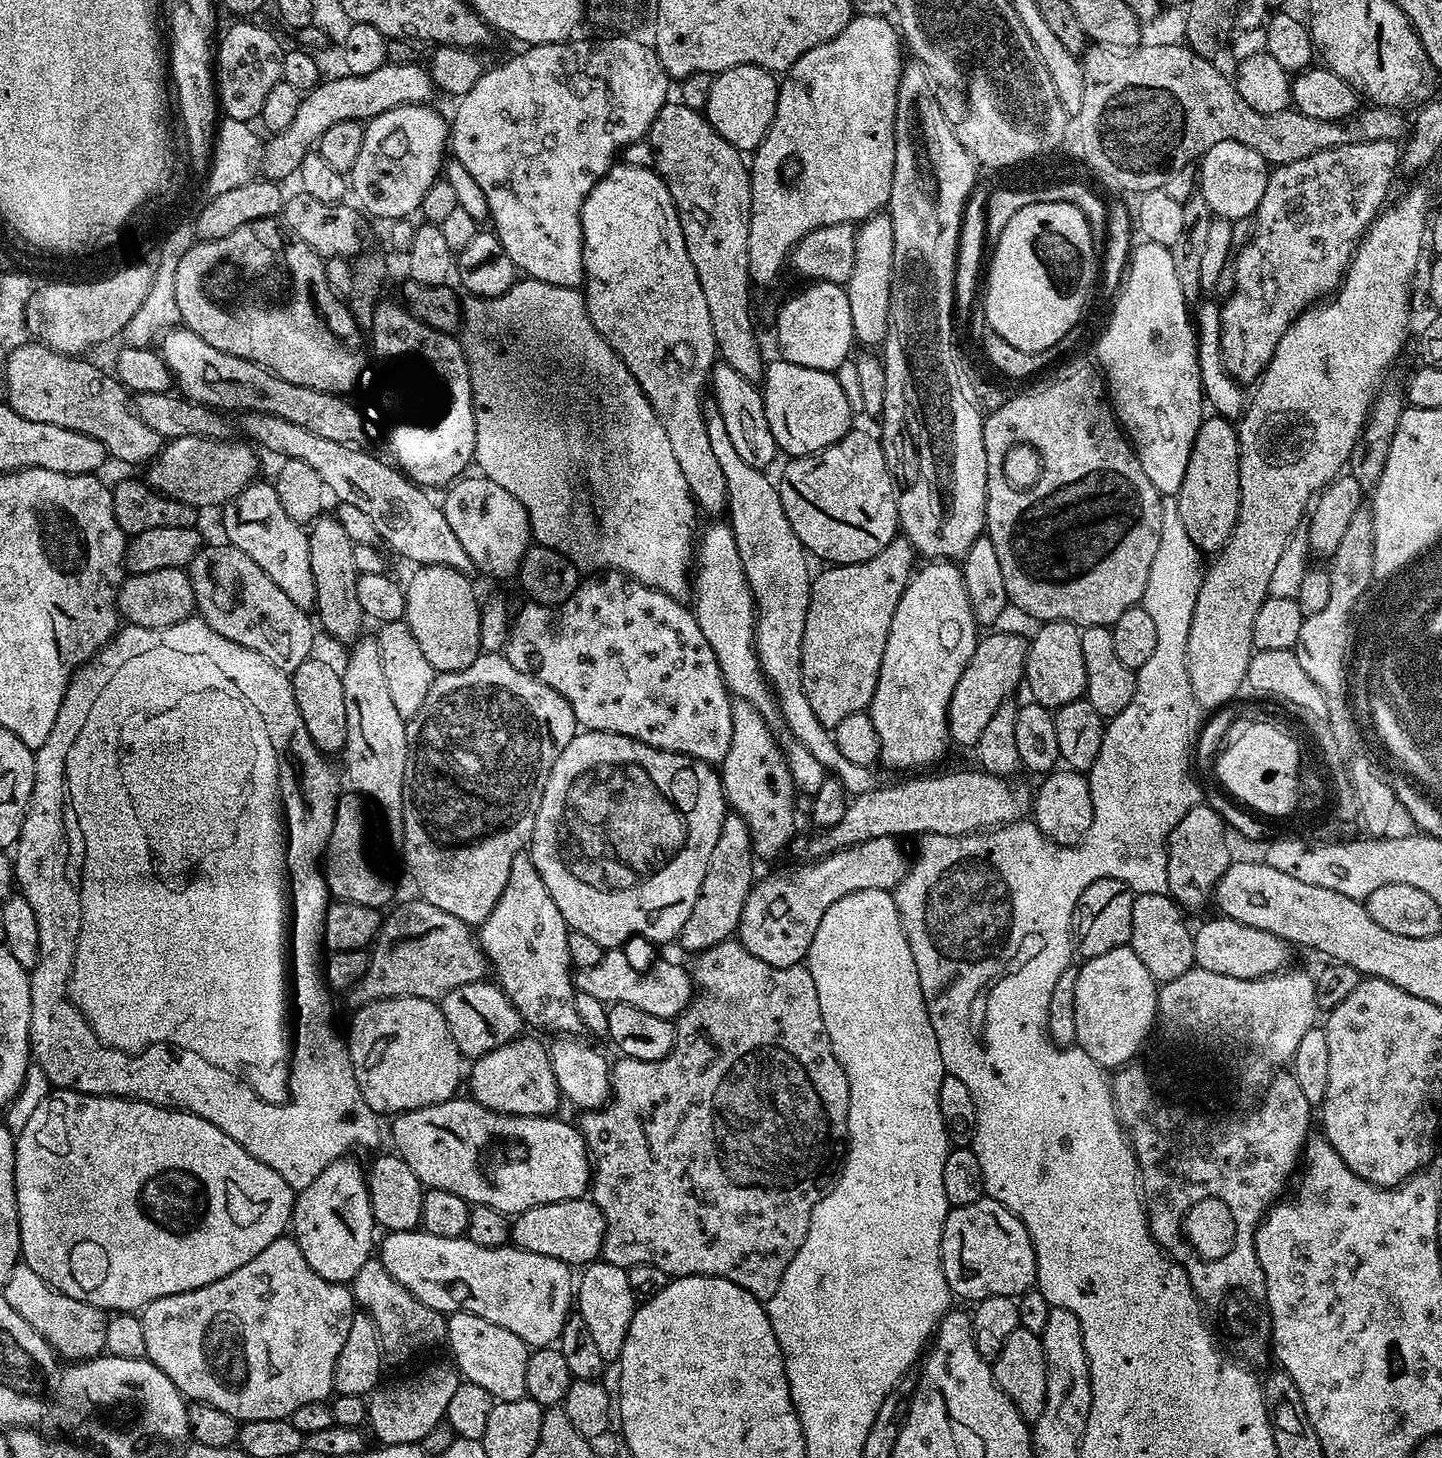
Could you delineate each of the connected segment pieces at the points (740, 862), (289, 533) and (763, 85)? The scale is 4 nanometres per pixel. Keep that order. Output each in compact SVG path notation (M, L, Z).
M725 815L714 854L710 854L710 862L706 866L706 878L702 878L698 902L694 902L694 910L690 910L690 918L686 918L686 926L682 926L678 937L678 944L686 951L699 954L710 950L739 929L742 910L754 883L752 871L756 868L755 862L748 823L741 816Z
M275 483L247 485L233 500L223 505L224 536L223 539L233 548L242 550L246 558L254 558L270 579L276 583L294 602L294 606L305 610L315 609L316 586L314 570L310 570L310 546L308 532L286 514L280 501Z
M753 64L734 66L713 79L710 98L703 111L714 130L718 130L718 134L722 134L730 146L734 146L741 154L751 154L772 125L779 93L778 80L773 73Z

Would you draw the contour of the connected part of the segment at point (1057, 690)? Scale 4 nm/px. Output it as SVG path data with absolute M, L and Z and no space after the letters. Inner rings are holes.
M1045 620L1028 640L1028 657L1024 663L1026 688L1032 691L1031 699L1042 707L1055 710L1068 702L1081 699L1086 693L1086 658L1082 658L1080 628L1065 620Z

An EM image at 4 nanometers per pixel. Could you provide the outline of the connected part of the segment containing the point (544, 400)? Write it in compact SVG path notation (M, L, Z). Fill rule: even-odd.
M531 278L517 279L515 284L502 293L501 296L482 296L479 294L473 295L471 298L465 299L462 304L462 347L464 354L468 358L468 369L470 370L470 382L472 383L472 409L474 410L474 464L479 475L490 478L490 482L495 482L498 486L502 486L502 490L507 490L509 494L514 494L514 498L518 498L518 502L522 502L522 506L528 515L528 521L532 527L532 539L539 547L549 548L558 554L562 554L566 559L572 561L577 568L581 570L615 570L624 572L627 576L632 576L638 582L642 582L648 588L656 588L660 592L665 592L667 596L673 596L678 601L685 599L684 595L689 595L690 592L690 569L694 564L694 537L696 532L696 512L698 513L698 505L692 499L692 491L688 489L686 478L682 474L682 466L678 466L678 458L674 458L674 449L670 446L670 434L666 434L666 430L660 425L660 419L652 406L646 394L640 389L640 386L634 374L630 372L626 366L626 362L622 360L617 352L610 347L607 340L602 338L602 334L598 332L594 326L594 322L588 313L588 306L584 303L584 294L580 288L567 288L566 286L558 286L550 282L542 282L541 280L533 280Z

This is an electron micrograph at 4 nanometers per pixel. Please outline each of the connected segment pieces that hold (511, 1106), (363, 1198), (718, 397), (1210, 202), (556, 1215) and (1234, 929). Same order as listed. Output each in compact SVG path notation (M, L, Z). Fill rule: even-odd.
M527 1034L498 1046L498 1050L490 1050L484 1056L475 1057L472 1068L472 1092L471 1099L478 1101L495 1112L504 1112L508 1116L551 1116L562 1104L560 1088L556 1084L552 1062L548 1057L549 1045L535 1040Z
M341 1158L330 1162L310 1186L299 1189L296 1205L292 1208L291 1235L298 1242L302 1254L306 1254L306 1262L310 1262L310 1270L314 1274L322 1274L335 1284L348 1284L366 1266L366 1262L373 1259L374 1240L372 1244L372 1231L377 1231L378 1225L372 1213L372 1203L368 1193L368 1181L363 1167L359 1168L352 1158Z
M717 362L712 367L710 392L717 402L722 418L725 419L727 433L730 434L734 448L742 456L743 462L767 469L767 464L778 456L778 449L774 434L770 434L770 422L766 422L761 389L753 381L742 378L742 374L738 374L738 370L734 370L729 364Z
M1231 140L1230 142L1218 142L1210 146L1206 154L1198 161L1198 194L1206 198L1206 206L1210 206L1213 217L1239 222L1255 213L1256 207L1262 202L1262 194L1266 194L1266 182L1270 165L1267 160L1258 154L1258 150L1250 150L1250 146L1242 146L1242 142Z
M585 1197L546 1203L519 1213L511 1223L510 1238L515 1247L530 1253L546 1254L569 1266L587 1266L603 1253L605 1216L591 1199Z
M1227 918L1215 919L1206 921L1200 929L1197 927L1192 937L1196 964L1199 967L1206 970L1214 970L1214 974L1226 974L1230 978L1253 980L1259 976L1273 976L1274 973L1285 971L1291 965L1288 963L1292 960L1293 949L1287 940L1278 938L1266 930L1258 930L1254 926L1246 926L1242 922L1234 922Z

